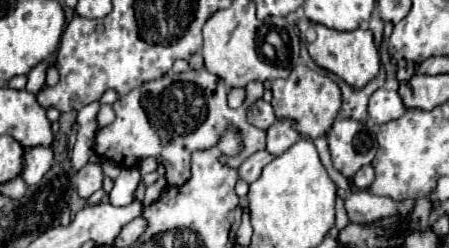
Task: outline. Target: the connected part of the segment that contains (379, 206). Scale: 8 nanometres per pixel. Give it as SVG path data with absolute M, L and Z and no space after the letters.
M353 189L345 199L345 211L349 215L349 221L353 223L371 223L375 219L395 215L395 213L407 215L411 205L413 205L411 201L395 203L387 197L377 197L363 189Z

